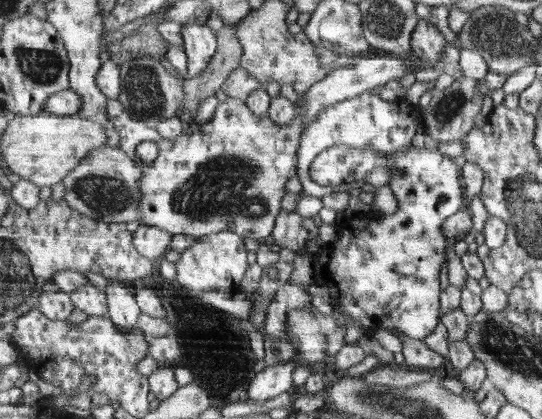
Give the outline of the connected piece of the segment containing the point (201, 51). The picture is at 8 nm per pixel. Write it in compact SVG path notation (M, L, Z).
M197 23L183 25L184 48L188 55L186 78L196 78L206 72L212 56L218 50L217 36L212 28Z

